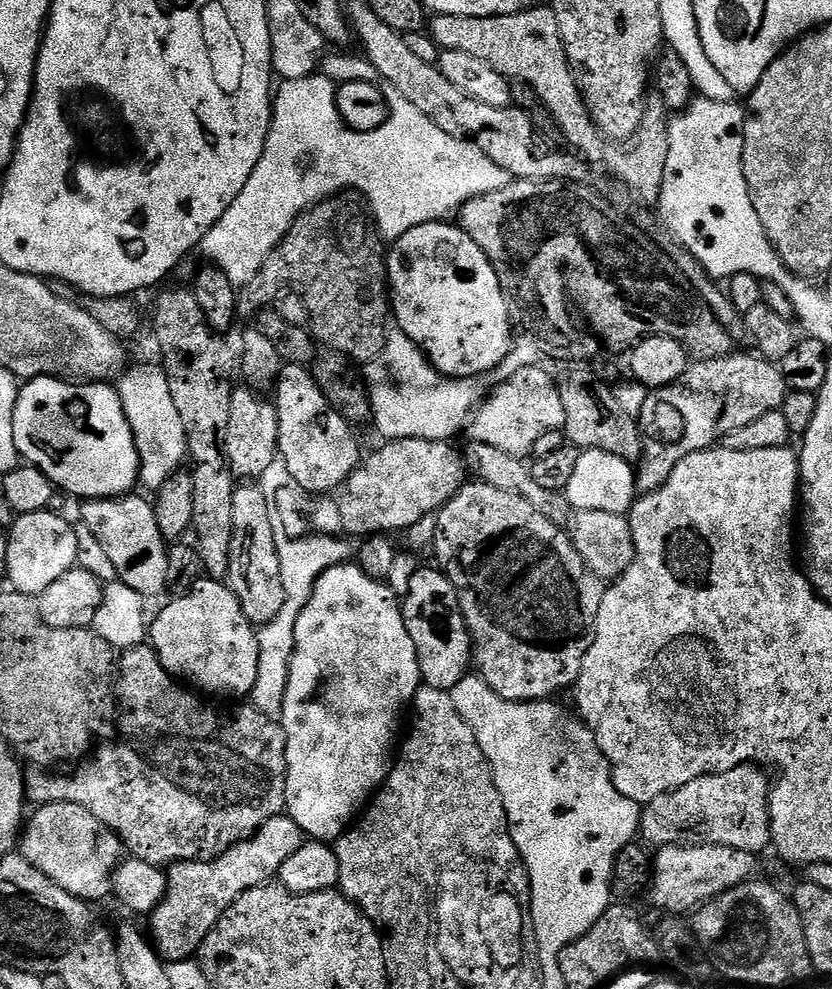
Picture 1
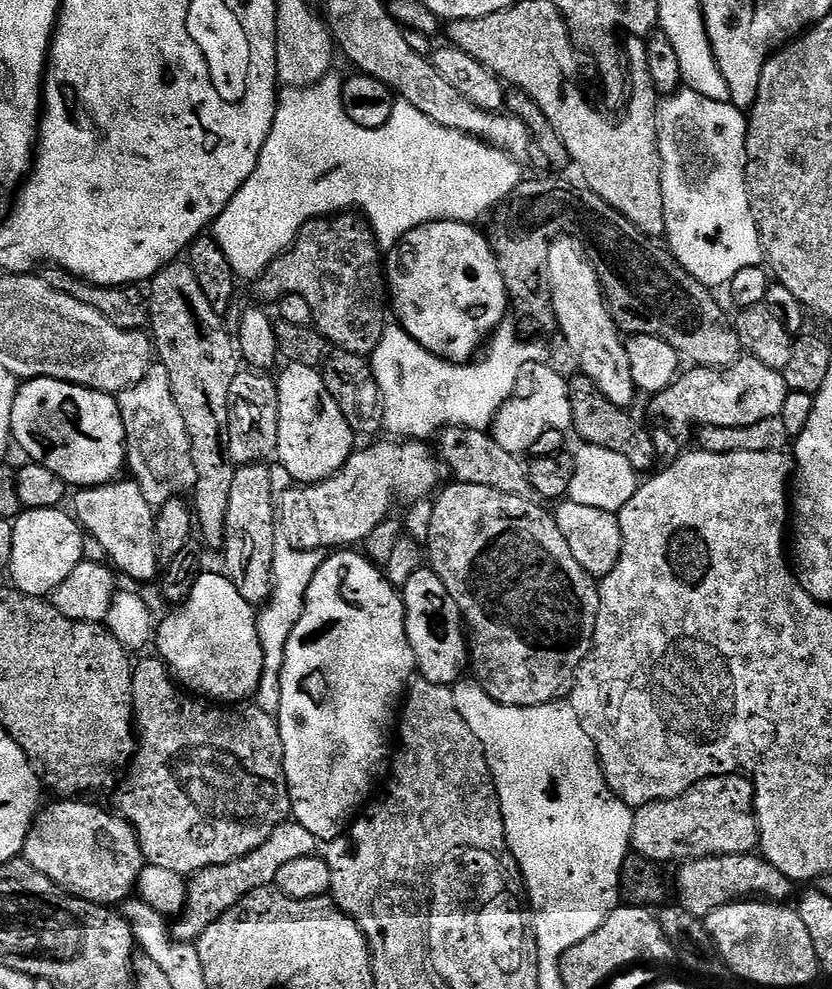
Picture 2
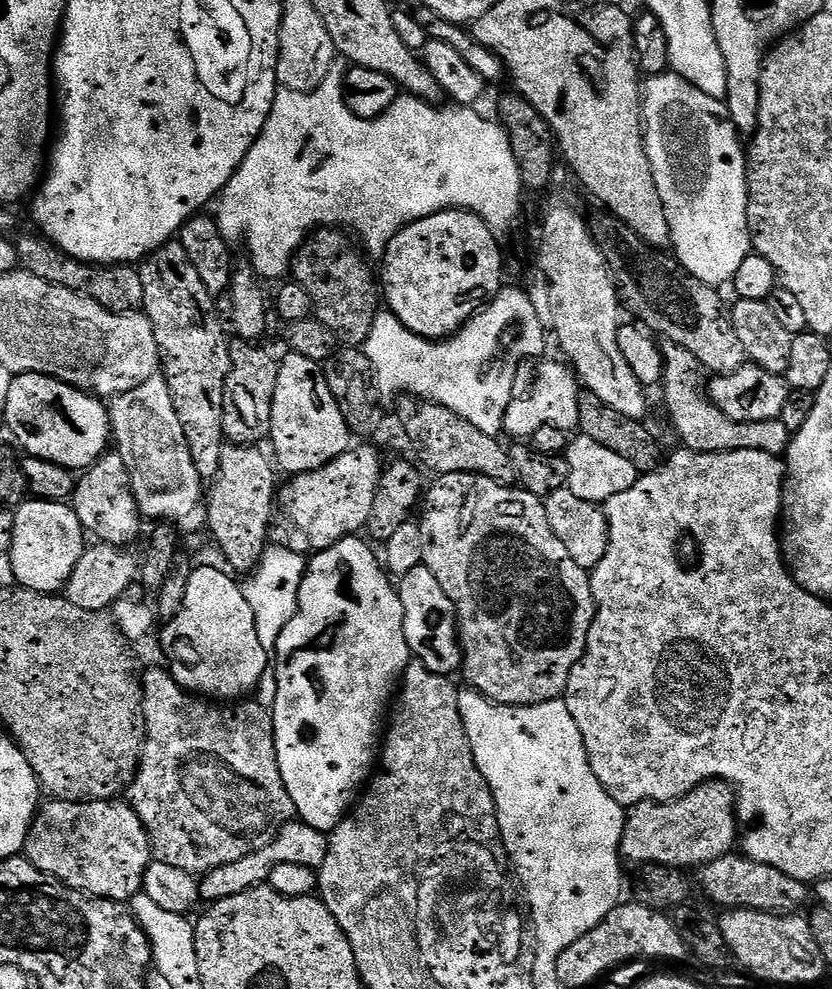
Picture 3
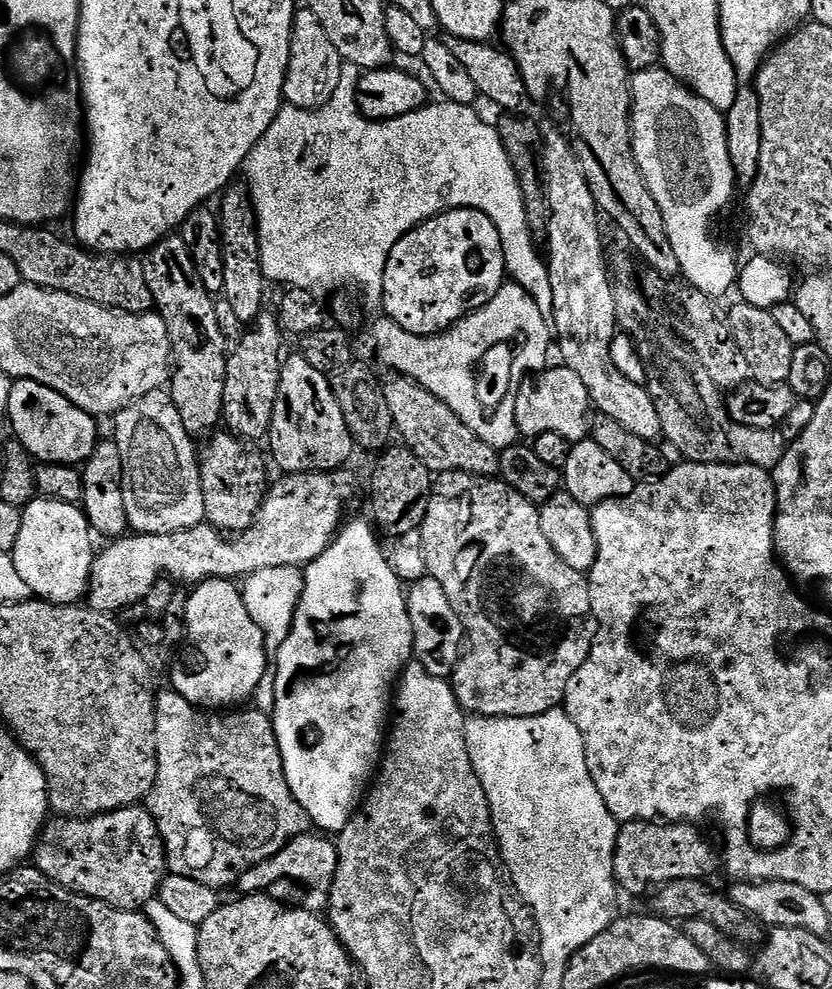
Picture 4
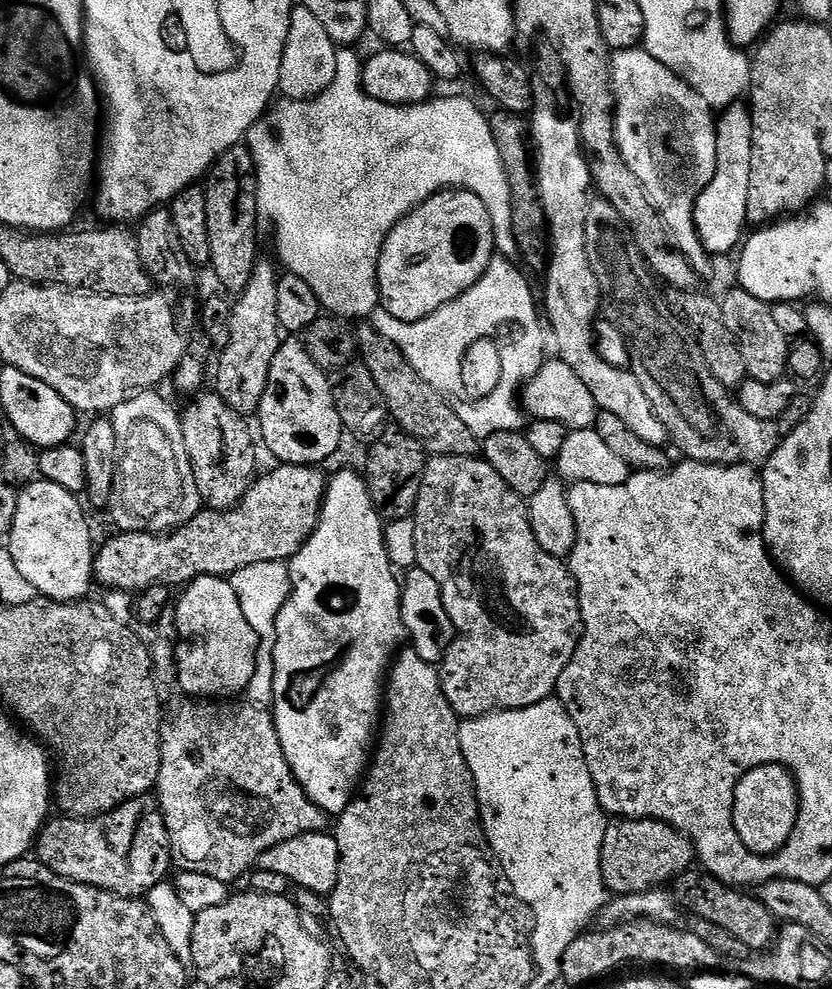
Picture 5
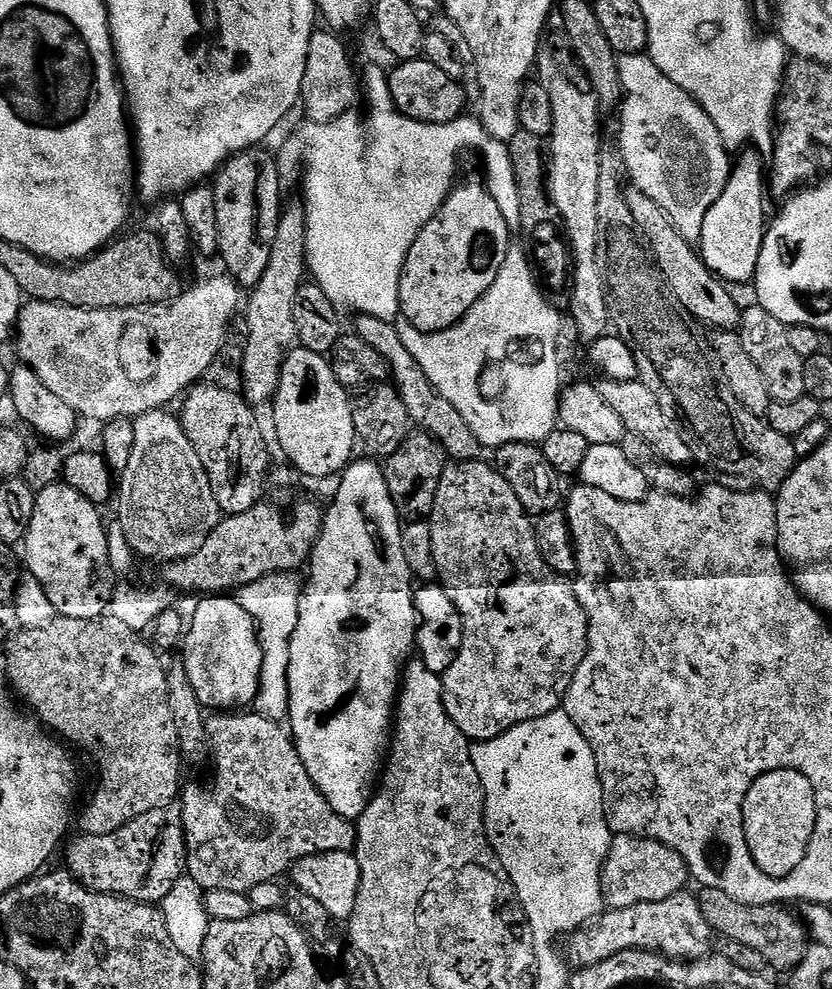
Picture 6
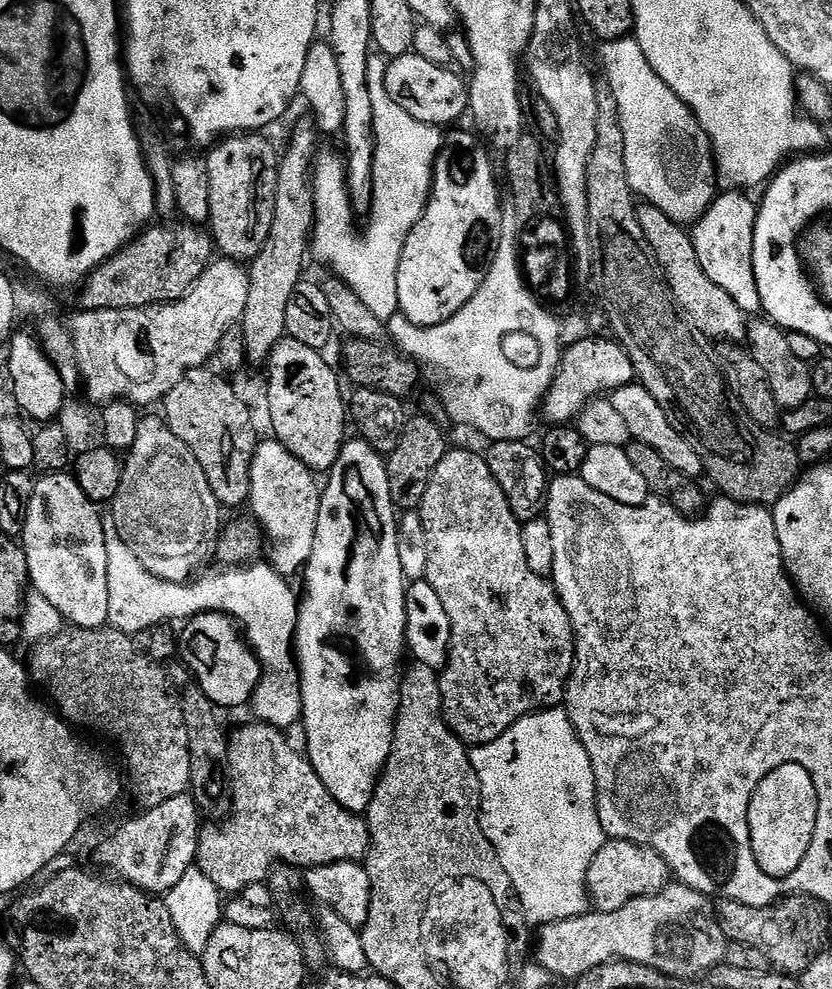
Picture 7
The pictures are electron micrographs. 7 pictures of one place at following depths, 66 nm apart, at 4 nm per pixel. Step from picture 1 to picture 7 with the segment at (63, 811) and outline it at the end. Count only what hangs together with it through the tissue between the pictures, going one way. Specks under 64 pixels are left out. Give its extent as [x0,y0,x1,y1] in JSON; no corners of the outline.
[96,793,202,896]

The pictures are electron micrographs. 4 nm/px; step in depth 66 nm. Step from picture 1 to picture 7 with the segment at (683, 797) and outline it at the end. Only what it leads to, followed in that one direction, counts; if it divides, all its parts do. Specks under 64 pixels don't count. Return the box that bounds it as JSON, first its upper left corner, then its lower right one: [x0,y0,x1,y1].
[588,840,669,912]

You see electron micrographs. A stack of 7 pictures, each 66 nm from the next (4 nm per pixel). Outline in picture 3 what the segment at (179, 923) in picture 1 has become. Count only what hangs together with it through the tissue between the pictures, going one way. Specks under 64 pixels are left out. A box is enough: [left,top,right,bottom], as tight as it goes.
[200,821,330,902]

